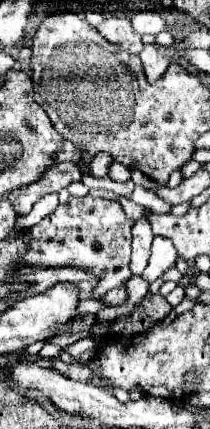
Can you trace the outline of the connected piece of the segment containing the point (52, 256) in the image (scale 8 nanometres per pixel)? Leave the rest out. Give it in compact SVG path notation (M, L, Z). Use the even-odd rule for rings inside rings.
M74 198L66 206L58 206L50 216L40 220L30 228L24 238L30 244L30 250L20 256L28 266L80 266L92 270L100 280L94 292L94 298L102 298L110 288L116 288L130 280L130 242L132 242L132 220L126 218L120 202L104 198Z

